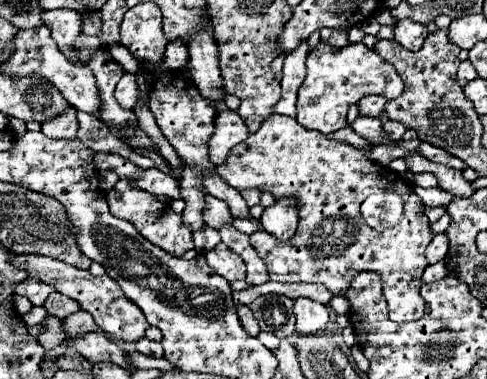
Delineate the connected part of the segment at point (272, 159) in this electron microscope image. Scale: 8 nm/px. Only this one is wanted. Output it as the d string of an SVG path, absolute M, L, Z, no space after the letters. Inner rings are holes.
M271 116L267 118L267 122L263 122L263 126L255 134L249 134L245 142L241 142L239 146L231 150L227 162L219 166L217 172L223 176L223 180L229 186L233 186L239 192L257 188L261 192L269 192L275 200L279 198L295 200L297 210L299 210L297 234L289 242L283 242L281 246L277 246L277 250L273 250L275 254L271 254L269 260L267 260L267 246L261 246L261 242L255 242L255 250L265 260L271 280L275 282L319 282L327 286L333 296L343 296L347 292L351 278L355 278L355 274L375 272L379 274L383 282L383 294L389 304L391 320L411 322L411 320L419 320L425 314L425 302L419 294L419 288L421 288L423 268L427 266L425 248L433 238L431 222L423 214L425 206L421 198L411 190L411 186L405 186L401 180L397 180L393 172L389 172L385 166L367 160L367 156L361 150L353 148L347 142L327 140L317 130L303 130L303 126L299 126L299 122L295 122L293 118ZM377 190L393 190L405 202L405 214L399 220L399 224L395 224L393 228L375 230L365 224L359 212L361 202Z

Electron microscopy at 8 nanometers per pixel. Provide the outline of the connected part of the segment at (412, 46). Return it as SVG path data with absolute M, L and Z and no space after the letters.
M399 20L395 24L395 40L411 52L417 52L423 46L427 34L429 34L427 28L413 20Z

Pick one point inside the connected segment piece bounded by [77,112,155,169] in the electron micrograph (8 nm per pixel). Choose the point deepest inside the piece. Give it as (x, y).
(93, 133)

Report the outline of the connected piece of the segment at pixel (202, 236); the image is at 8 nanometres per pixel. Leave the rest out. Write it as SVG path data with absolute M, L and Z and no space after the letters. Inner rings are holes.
M203 226L203 230L195 232L193 240L195 240L195 250L197 252L209 252L209 250L213 250L221 242L219 232L211 230L209 226Z

